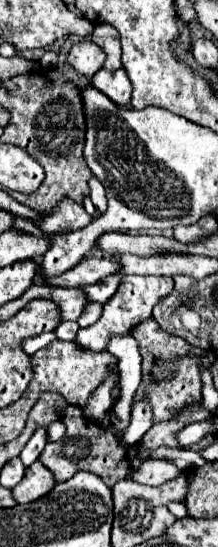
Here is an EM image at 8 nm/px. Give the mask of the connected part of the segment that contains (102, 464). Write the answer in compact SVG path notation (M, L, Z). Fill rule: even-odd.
M84 416L72 418L72 420L64 418L62 422L66 424L64 438L58 442L46 444L44 452L40 454L40 462L54 474L56 482L66 482L80 470L98 474L106 482L106 486L114 486L118 480L128 476L130 462L128 462L126 450L122 448L122 444L118 442L118 438L110 430L102 428L98 422L84 418Z

